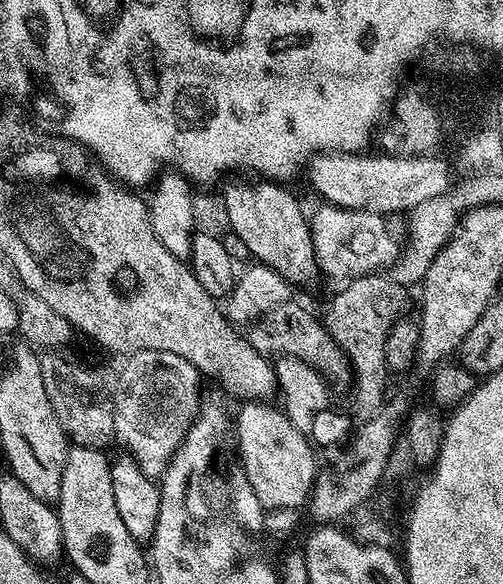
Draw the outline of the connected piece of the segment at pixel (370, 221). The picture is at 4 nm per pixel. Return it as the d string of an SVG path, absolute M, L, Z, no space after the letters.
M331 204L322 205L320 211L310 218L312 239L316 249L316 262L321 271L332 278L351 280L361 274L384 272L399 259L402 253L402 239L406 230L391 217L372 214L366 210L344 209Z

